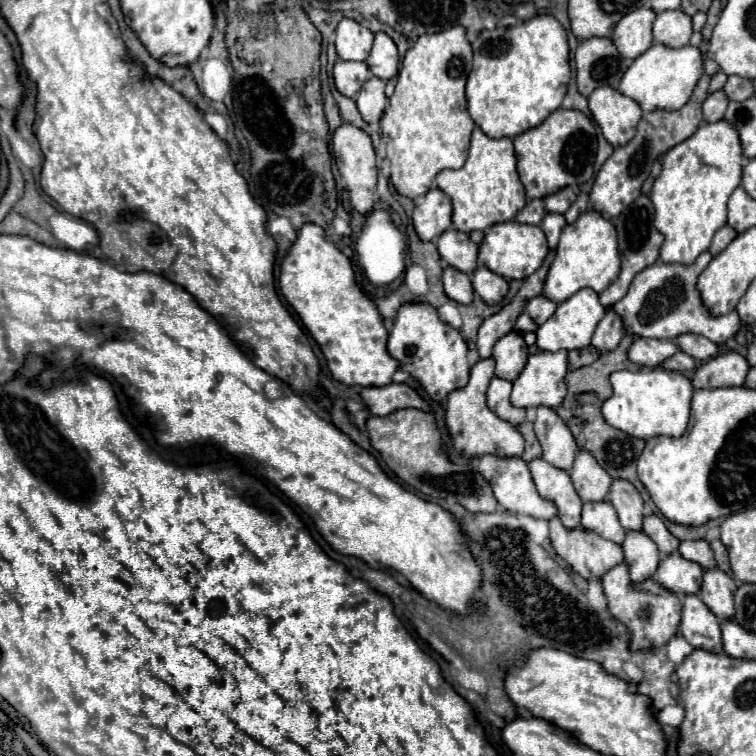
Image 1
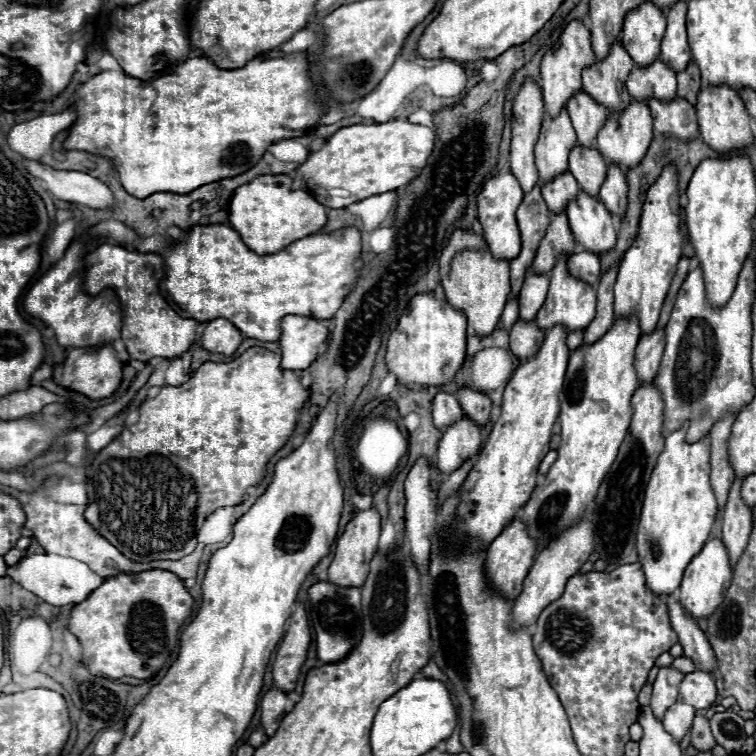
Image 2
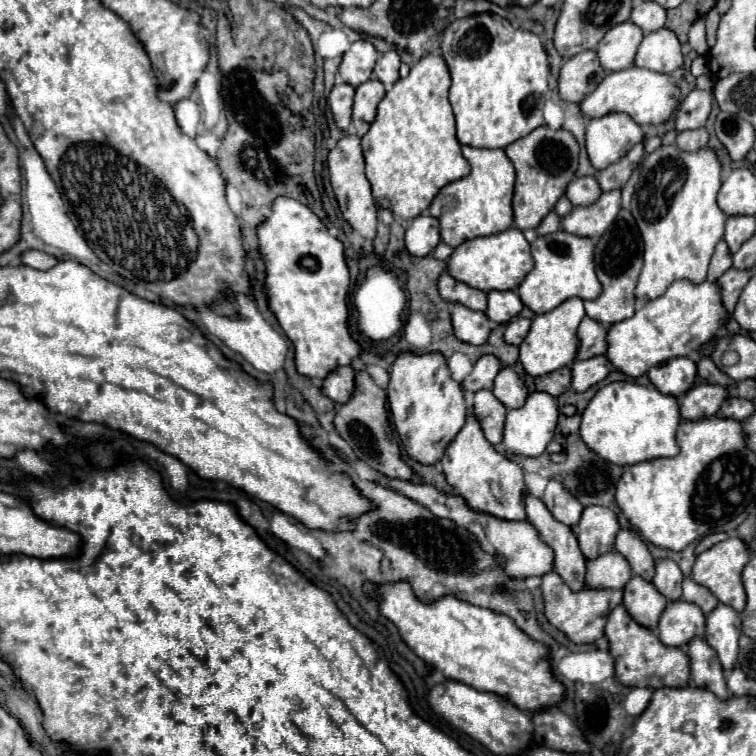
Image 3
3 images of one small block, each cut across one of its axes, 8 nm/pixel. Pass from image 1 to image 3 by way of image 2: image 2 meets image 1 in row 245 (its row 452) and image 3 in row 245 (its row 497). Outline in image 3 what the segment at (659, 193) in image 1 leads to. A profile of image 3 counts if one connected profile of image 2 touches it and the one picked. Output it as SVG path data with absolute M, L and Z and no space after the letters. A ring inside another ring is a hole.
M674 144L654 150L640 172L630 212L644 238L644 268L636 296L662 296L674 280L704 282L714 246L724 238L726 214L716 202L722 186L722 164L716 150L680 152Z

